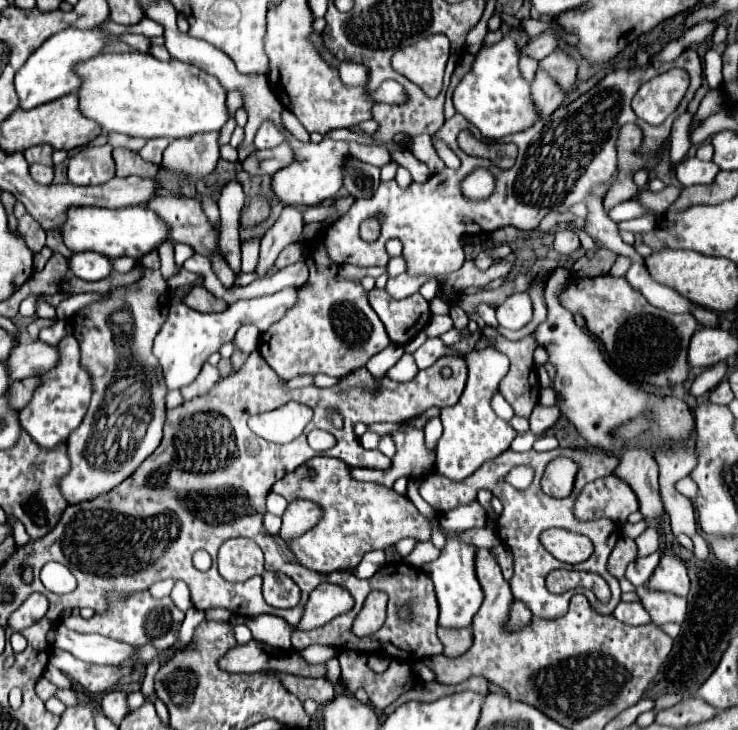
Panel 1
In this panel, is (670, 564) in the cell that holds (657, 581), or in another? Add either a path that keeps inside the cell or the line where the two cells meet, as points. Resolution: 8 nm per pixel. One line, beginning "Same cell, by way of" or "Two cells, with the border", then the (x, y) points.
Same cell, by way of (666, 573)

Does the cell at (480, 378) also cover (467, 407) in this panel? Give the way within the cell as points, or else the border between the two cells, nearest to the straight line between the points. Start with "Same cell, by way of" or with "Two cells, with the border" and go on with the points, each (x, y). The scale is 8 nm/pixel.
Same cell, by way of (470, 390)

